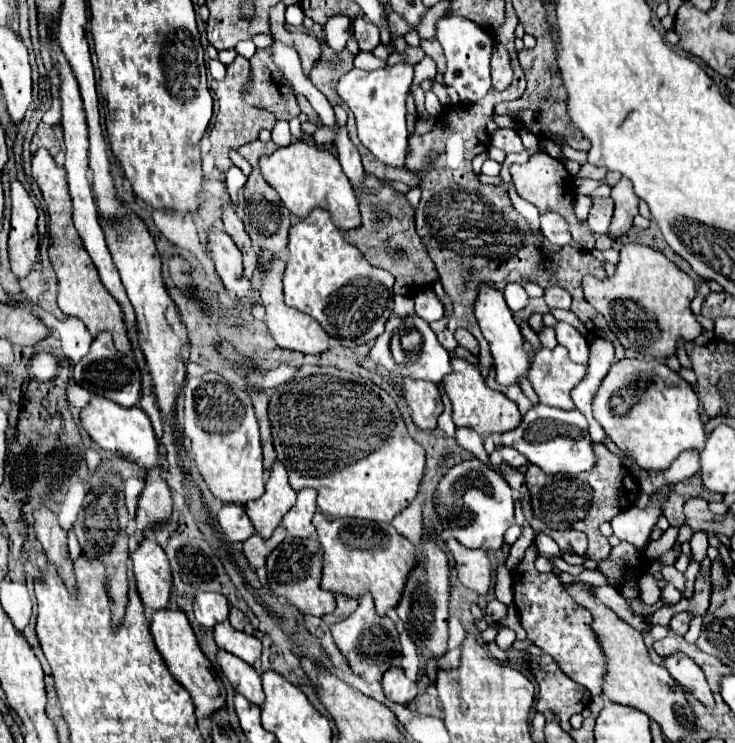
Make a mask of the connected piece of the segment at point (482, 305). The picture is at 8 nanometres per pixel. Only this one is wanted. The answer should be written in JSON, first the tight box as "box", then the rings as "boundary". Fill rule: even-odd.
{"box":[474,286,530,386],"boundary":[[[482,286],[476,298],[476,306],[474,306],[474,316],[480,324],[480,330],[484,334],[484,338],[490,344],[492,350],[492,358],[496,364],[496,382],[500,386],[512,386],[512,384],[520,384],[520,378],[528,376],[530,370],[530,356],[524,350],[524,338],[520,334],[520,328],[510,312],[510,308],[504,302],[502,292],[498,292],[496,288],[490,286]]]}

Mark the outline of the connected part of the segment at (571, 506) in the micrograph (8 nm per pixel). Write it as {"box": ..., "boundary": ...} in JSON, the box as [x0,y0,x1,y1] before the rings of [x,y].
{"box":[526,444,638,562],"boundary":[[[592,444],[592,450],[596,456],[596,466],[592,470],[580,474],[546,474],[538,466],[528,466],[526,484],[532,496],[534,514],[548,528],[574,528],[584,532],[588,536],[588,560],[602,562],[604,558],[608,558],[612,546],[608,544],[606,536],[598,532],[598,526],[600,522],[612,520],[612,516],[616,516],[636,500],[638,484],[636,478],[632,478],[620,464],[618,456],[614,456],[604,444]]]}

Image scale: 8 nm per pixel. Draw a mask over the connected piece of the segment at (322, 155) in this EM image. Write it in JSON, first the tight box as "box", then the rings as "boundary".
{"box":[260,142,360,230],"boundary":[[[304,142],[278,148],[274,154],[260,158],[260,170],[266,182],[280,194],[284,206],[298,218],[306,218],[314,208],[324,208],[332,214],[334,224],[340,230],[352,230],[360,226],[360,208],[356,194],[340,170],[340,162],[326,150],[318,150]]]}

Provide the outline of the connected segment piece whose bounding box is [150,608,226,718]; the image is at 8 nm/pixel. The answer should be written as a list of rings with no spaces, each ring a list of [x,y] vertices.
[[[154,610],[152,612],[152,622],[150,622],[150,632],[154,638],[154,644],[158,648],[158,652],[162,654],[170,674],[190,692],[192,700],[194,700],[194,708],[196,708],[196,716],[198,718],[208,718],[208,714],[212,714],[212,710],[218,710],[226,704],[226,690],[220,682],[218,676],[214,676],[212,666],[208,662],[208,658],[202,654],[196,636],[192,632],[192,626],[186,618],[184,610]]]

